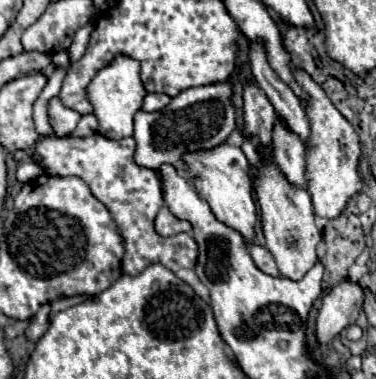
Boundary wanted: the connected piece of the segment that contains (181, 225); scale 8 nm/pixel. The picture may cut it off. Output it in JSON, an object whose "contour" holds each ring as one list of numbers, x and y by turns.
{"contour":[[162,206,158,216,156,216,156,232,160,236,176,236,180,232,190,232,190,222,186,220,178,220,168,206]]}

